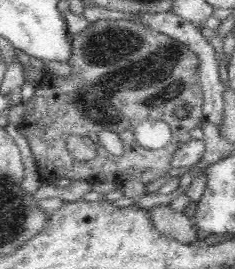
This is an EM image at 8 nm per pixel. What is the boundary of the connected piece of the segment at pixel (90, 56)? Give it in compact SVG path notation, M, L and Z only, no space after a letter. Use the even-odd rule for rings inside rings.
M98 19L84 31L73 36L72 57L68 63L70 70L76 76L81 77L81 82L70 84L62 77L58 78L52 87L48 85L46 89L42 89L39 85L34 97L35 105L24 106L25 115L18 125L19 129L26 132L27 143L35 158L40 177L44 181L50 181L50 175L52 175L54 179L66 177L66 179L84 180L92 184L102 181L123 182L124 180L138 180L145 184L164 175L171 168L170 160L179 145L192 140L192 133L194 133L192 129L199 127L206 119L203 115L203 89L198 73L200 71L198 54L180 40L128 19ZM185 103L192 104L191 117L184 120L174 118L174 109L178 107L177 105ZM154 119L166 121L172 128L172 141L164 149L146 149L135 139L136 126L145 120ZM104 130L115 131L118 134L123 143L122 156L115 156L99 143L98 131ZM70 134L92 138L92 141L96 142L97 157L86 163L73 159L65 147Z

